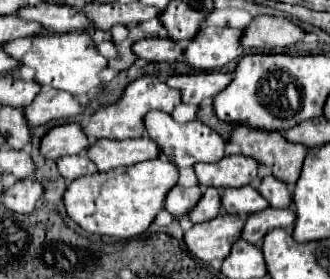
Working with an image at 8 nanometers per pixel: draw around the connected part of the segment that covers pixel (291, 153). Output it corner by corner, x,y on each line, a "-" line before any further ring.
243,124
233,130
231,142
241,146
241,154
269,166
273,170
273,176
289,186
295,186
295,182
299,180
303,160
309,150
303,144
285,140
281,132
267,132

